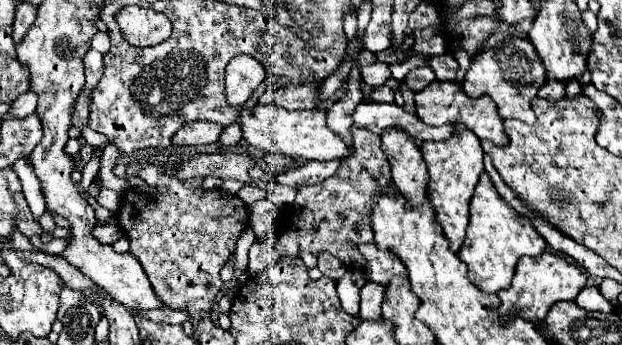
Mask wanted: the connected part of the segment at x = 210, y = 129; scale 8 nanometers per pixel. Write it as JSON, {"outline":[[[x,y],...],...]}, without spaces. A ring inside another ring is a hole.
{"outline":[[[188,122],[172,138],[174,146],[206,146],[214,144],[222,132],[220,124],[212,122]]]}

